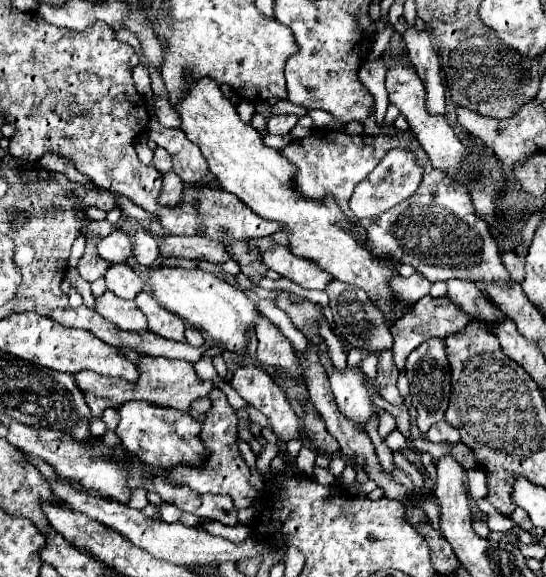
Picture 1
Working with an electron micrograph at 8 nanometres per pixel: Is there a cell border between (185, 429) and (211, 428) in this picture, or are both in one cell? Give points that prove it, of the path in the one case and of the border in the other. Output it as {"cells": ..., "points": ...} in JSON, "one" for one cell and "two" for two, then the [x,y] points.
{"cells":"two","points":[[161,471],[163,469],[169,470],[182,464],[193,467],[202,465],[202,462],[207,458],[207,450],[198,436],[202,429],[201,420]]}

